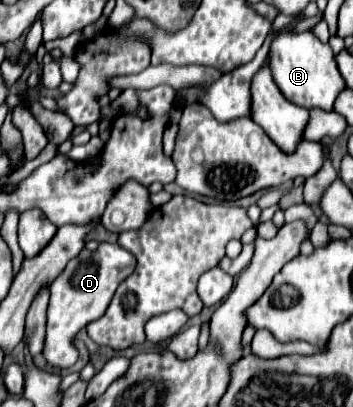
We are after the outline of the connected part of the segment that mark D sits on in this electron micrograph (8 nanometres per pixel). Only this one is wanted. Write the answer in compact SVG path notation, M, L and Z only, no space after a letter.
M101 243L97 251L83 249L81 255L65 267L63 275L59 275L55 285L49 289L51 297L47 307L47 333L43 347L43 357L49 365L71 367L79 359L79 351L75 347L77 333L107 311L115 289L127 275L131 275L133 269L135 257L111 243Z

